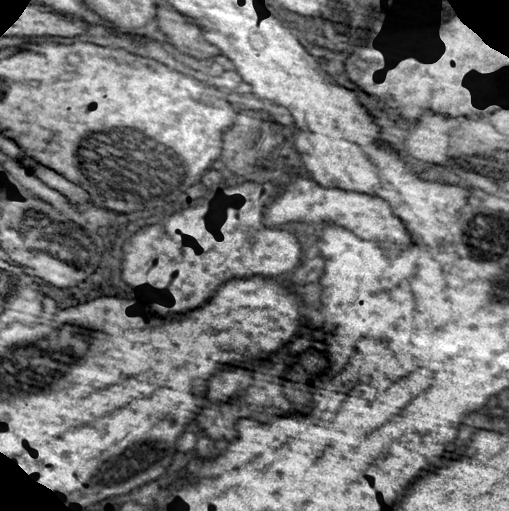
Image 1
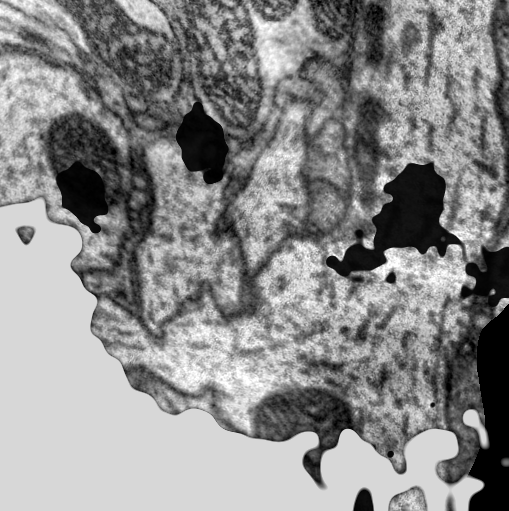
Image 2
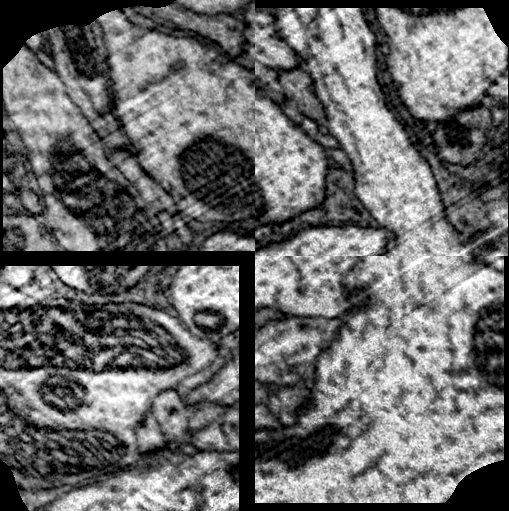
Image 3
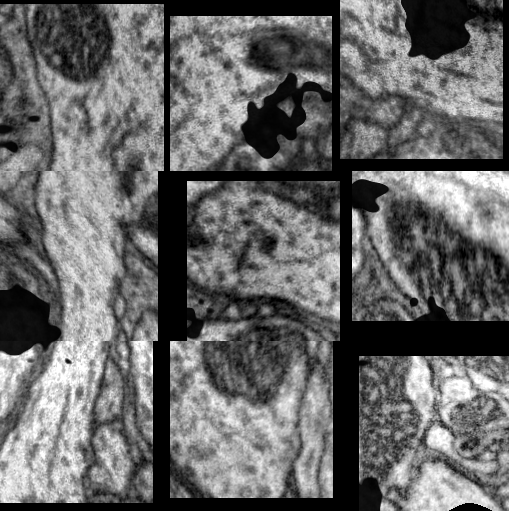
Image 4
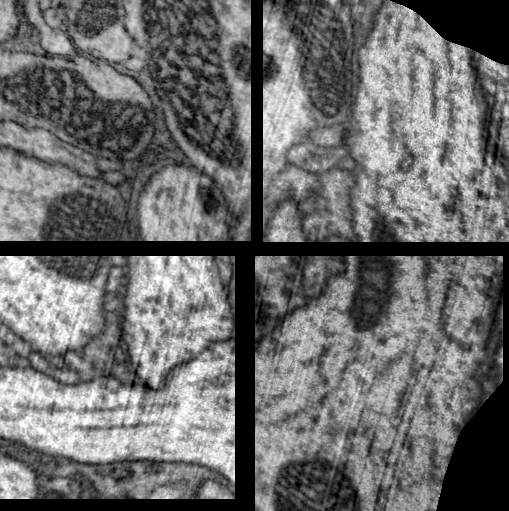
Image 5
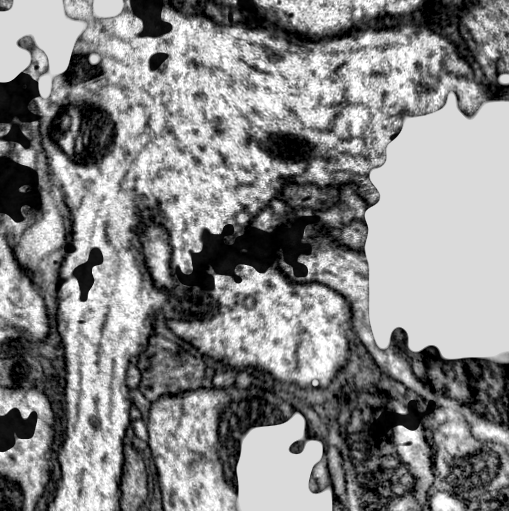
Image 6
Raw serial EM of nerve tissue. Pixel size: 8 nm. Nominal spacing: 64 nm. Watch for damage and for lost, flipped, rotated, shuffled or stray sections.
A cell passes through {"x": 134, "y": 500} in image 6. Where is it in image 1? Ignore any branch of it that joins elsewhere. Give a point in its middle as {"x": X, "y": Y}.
{"x": 185, "y": 38}

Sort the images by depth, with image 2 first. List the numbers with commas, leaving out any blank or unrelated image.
2, 3, 5, 4, 6, 1

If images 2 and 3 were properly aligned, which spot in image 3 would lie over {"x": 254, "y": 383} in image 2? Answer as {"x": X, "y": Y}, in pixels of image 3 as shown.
{"x": 460, "y": 306}

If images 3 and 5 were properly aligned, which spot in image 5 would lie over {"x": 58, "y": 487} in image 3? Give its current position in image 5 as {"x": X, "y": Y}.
{"x": 352, "y": 44}

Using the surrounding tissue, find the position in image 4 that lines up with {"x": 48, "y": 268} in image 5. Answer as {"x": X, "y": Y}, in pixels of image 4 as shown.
{"x": 202, "y": 357}

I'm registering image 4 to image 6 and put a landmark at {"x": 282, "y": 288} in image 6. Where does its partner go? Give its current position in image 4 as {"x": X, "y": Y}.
{"x": 308, "y": 232}

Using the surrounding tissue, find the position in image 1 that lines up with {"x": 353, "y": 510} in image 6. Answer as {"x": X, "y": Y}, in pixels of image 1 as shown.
{"x": 33, "y": 193}

